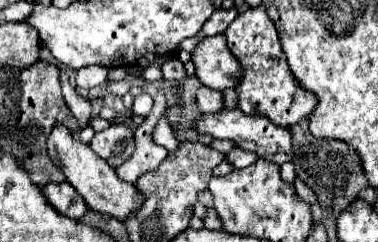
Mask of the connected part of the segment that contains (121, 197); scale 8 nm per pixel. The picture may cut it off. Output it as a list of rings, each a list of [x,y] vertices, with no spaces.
[[[55,125],[49,139],[47,139],[47,155],[57,163],[67,177],[67,181],[75,187],[75,191],[85,199],[87,207],[105,215],[113,215],[119,221],[125,221],[131,211],[137,211],[141,205],[141,195],[137,193],[135,185],[121,181],[115,175],[115,169],[111,169],[99,155],[93,153],[93,149],[87,143],[81,143],[73,139],[71,131],[65,125]]]

